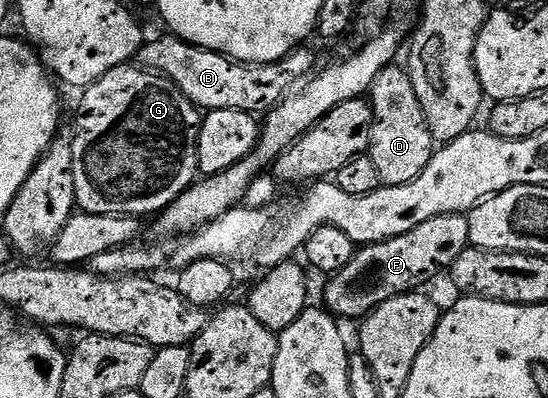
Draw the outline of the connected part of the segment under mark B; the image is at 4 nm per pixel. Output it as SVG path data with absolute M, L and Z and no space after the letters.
M170 33L164 36L164 39L155 39L152 43L151 40L144 42L137 56L138 62L146 70L174 81L188 101L204 112L237 109L266 113L282 103L296 84L306 80L316 70L315 59L307 49L292 51L280 63L237 63L212 48L194 47Z

